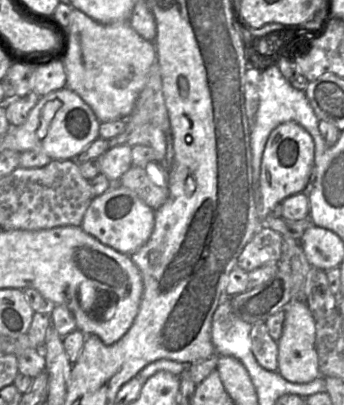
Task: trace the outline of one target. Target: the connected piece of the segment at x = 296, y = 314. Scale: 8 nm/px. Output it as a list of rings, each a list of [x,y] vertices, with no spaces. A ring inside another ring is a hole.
[[[293,299],[285,308],[282,335],[278,341],[278,372],[292,383],[307,383],[320,376],[315,349],[315,319],[306,302]]]

